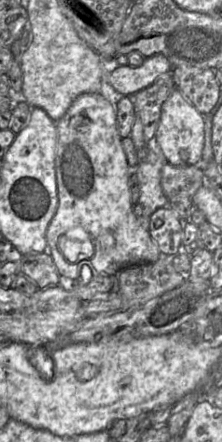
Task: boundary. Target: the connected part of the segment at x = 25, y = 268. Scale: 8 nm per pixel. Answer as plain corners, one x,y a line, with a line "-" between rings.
49,252
18,257
20,274
33,281
38,289
58,286
59,272

